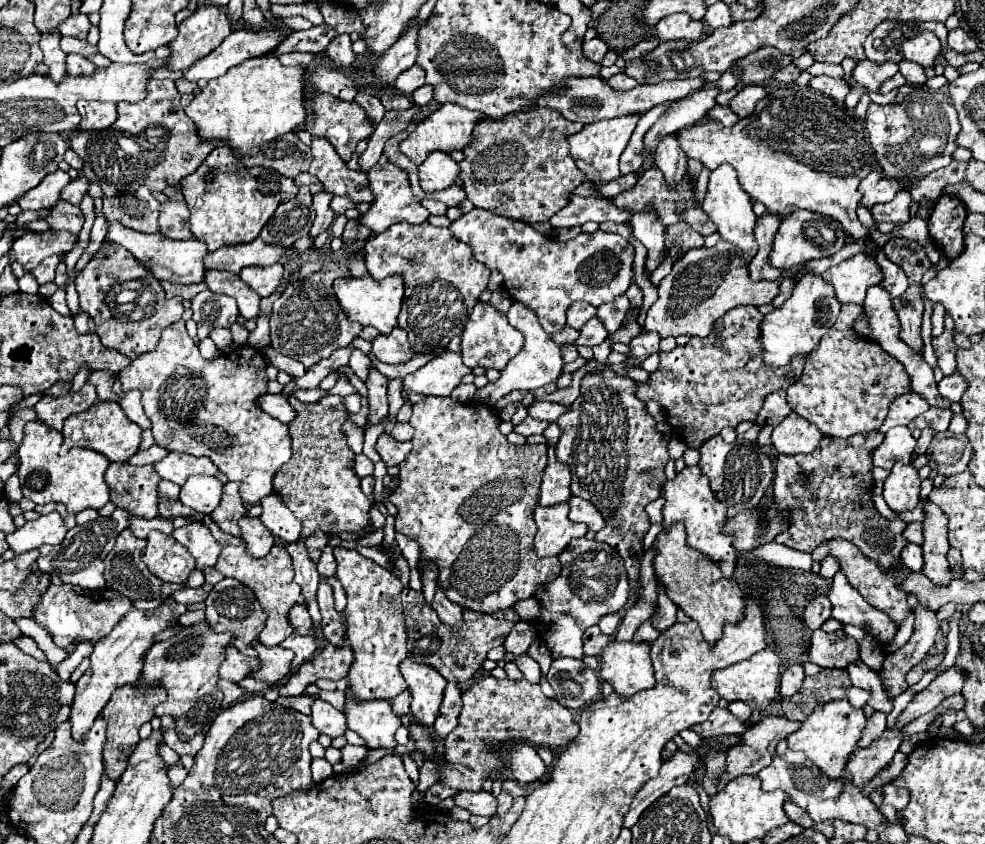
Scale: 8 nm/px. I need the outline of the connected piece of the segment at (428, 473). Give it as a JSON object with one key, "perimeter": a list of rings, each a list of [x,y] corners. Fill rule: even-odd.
{"perimeter":[[[427,398],[425,402],[419,402],[413,406],[413,414],[409,424],[415,428],[415,436],[413,436],[413,450],[409,454],[409,460],[405,460],[401,464],[401,472],[399,472],[399,486],[391,492],[389,500],[395,504],[397,508],[397,516],[395,516],[395,530],[399,534],[405,534],[407,538],[415,540],[421,548],[421,556],[419,556],[419,564],[427,564],[427,562],[435,562],[437,564],[437,584],[439,588],[445,592],[445,596],[459,604],[461,608],[467,610],[475,610],[475,612],[485,612],[485,614],[493,614],[497,610],[509,610],[515,606],[515,602],[531,598],[535,594],[535,590],[541,584],[553,582],[559,572],[561,572],[561,562],[559,558],[537,558],[533,554],[533,536],[535,536],[535,520],[533,520],[533,512],[537,502],[537,486],[541,484],[541,470],[545,468],[547,462],[547,444],[525,444],[525,446],[513,446],[507,442],[507,438],[499,432],[499,414],[491,408],[491,406],[477,406],[475,404],[459,404],[453,402],[451,398]]]}

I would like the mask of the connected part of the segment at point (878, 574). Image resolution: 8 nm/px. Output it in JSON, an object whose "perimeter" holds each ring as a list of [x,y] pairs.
{"perimeter":[[[835,538],[835,540],[829,540],[829,542],[823,542],[819,544],[815,550],[813,550],[813,560],[823,560],[825,554],[833,554],[837,560],[839,560],[839,566],[841,570],[847,574],[851,586],[855,590],[859,590],[859,594],[871,604],[875,606],[877,610],[885,612],[897,626],[911,614],[911,608],[907,604],[907,594],[901,590],[901,584],[905,582],[905,578],[909,574],[913,574],[913,570],[909,570],[905,564],[901,566],[891,566],[889,570],[881,570],[881,566],[871,560],[869,556],[865,556],[855,544],[851,544],[849,540],[843,540],[843,538]]]}

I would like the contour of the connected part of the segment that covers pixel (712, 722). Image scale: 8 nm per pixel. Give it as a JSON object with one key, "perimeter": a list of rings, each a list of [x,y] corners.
{"perimeter":[[[715,708],[703,724],[695,724],[691,726],[691,730],[707,740],[715,736],[725,736],[725,734],[743,734],[747,726],[749,726],[747,722],[737,720],[727,708]]]}

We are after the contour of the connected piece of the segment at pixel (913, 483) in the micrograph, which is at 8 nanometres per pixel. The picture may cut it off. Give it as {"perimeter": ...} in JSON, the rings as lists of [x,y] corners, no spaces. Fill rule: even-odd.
{"perimeter":[[[897,462],[883,486],[883,498],[895,512],[913,510],[919,504],[919,474],[911,464]]]}

